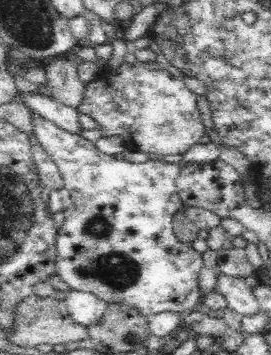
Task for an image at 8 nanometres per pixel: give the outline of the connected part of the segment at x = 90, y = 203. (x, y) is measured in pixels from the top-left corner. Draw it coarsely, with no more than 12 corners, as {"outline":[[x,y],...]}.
{"outline":[[31,111],[72,204],[56,272],[145,317],[201,304],[181,164]]}

